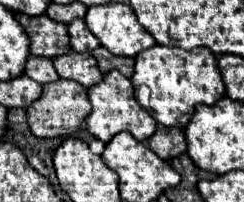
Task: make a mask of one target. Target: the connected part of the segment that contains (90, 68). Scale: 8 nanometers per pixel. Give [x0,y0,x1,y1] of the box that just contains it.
[53,50,103,88]

